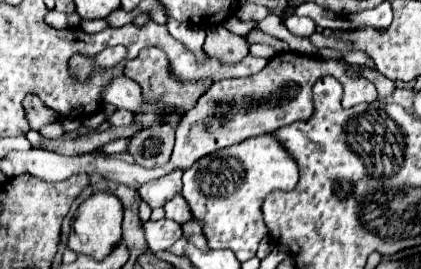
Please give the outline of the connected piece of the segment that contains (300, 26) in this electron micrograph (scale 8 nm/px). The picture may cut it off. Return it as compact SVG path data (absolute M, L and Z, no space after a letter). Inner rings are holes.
M290 16L290 18L286 18L286 28L294 36L310 36L316 30L316 24L314 24L312 18L296 18L296 16Z

